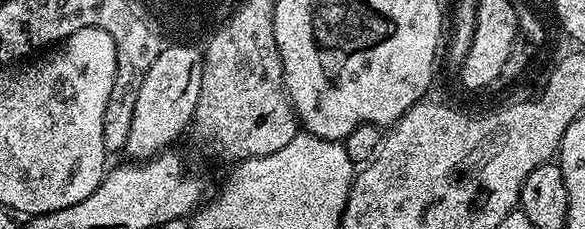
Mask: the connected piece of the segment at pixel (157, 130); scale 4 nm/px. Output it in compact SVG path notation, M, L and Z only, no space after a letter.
M171 43L151 63L151 71L143 75L143 87L139 87L139 99L135 99L135 115L131 115L131 131L123 150L124 156L134 162L148 161L164 153L181 132L190 128L195 107L201 94L203 53L193 43Z

